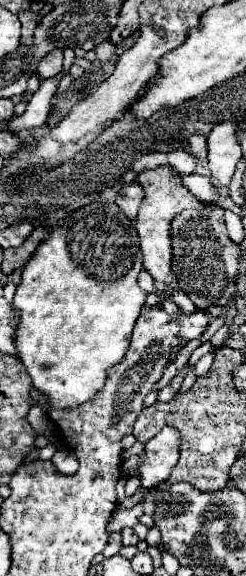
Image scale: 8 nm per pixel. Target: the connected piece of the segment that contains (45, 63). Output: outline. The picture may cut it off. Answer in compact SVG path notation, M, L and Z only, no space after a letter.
M52 50L50 54L46 54L40 64L38 64L38 74L42 78L52 78L62 70L62 50Z

